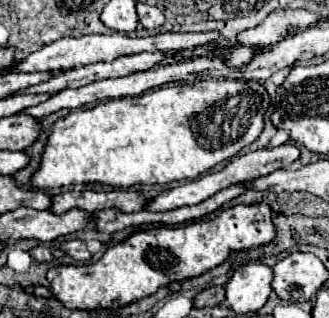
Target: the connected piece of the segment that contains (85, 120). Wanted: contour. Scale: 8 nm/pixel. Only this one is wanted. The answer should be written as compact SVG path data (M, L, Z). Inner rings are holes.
M218 79L194 81L186 85L158 87L138 97L112 99L92 109L70 111L60 119L44 149L42 167L32 175L34 189L56 189L76 183L106 183L112 187L130 187L136 183L168 183L176 179L196 179L218 163L234 157L240 149L254 143L264 129L264 115L272 101L266 87L258 81Z

